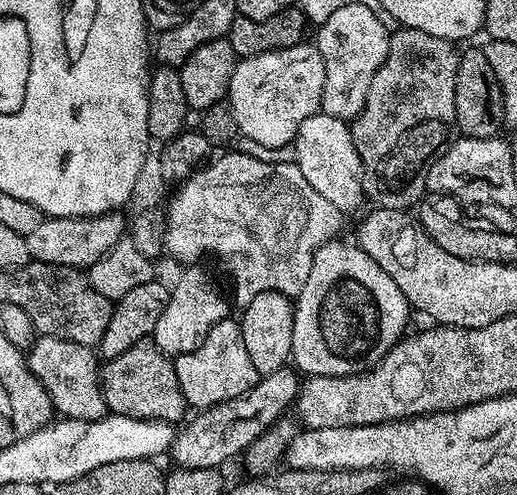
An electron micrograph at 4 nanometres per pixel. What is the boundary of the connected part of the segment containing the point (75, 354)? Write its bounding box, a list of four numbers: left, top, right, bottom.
[25,336,108,422]

